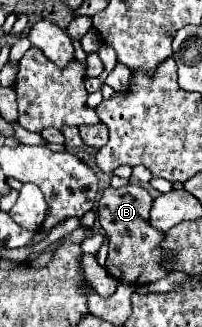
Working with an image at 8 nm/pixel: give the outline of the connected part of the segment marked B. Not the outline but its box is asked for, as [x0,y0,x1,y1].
[98,184,168,286]

